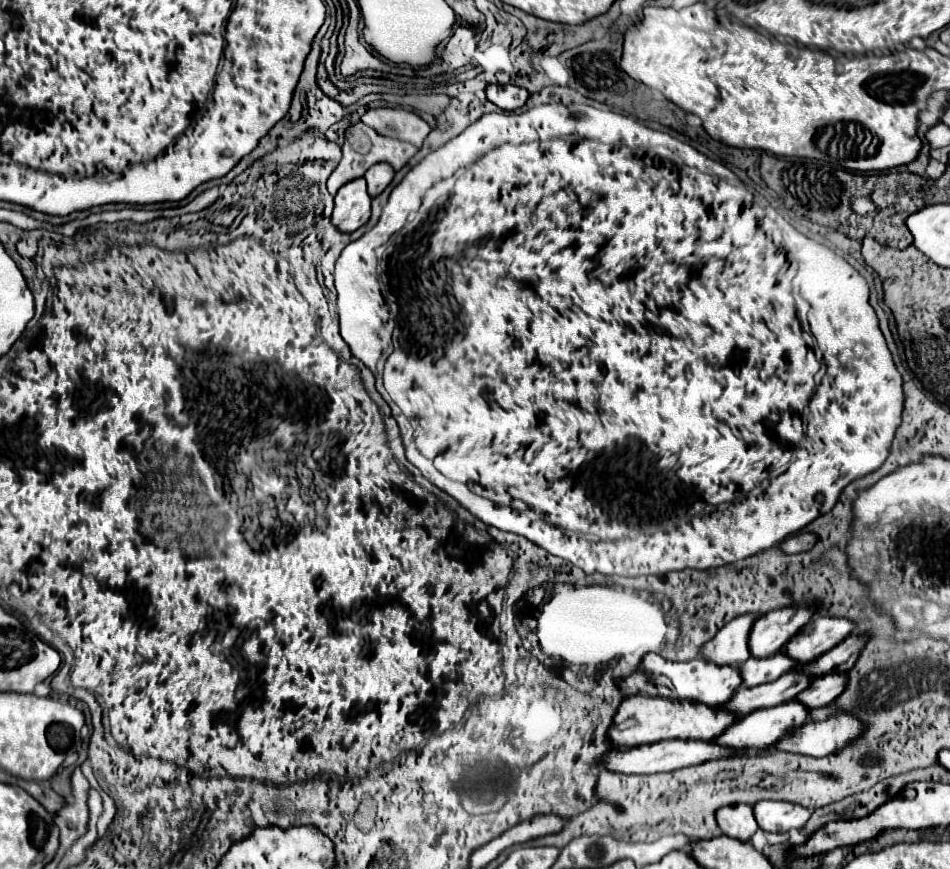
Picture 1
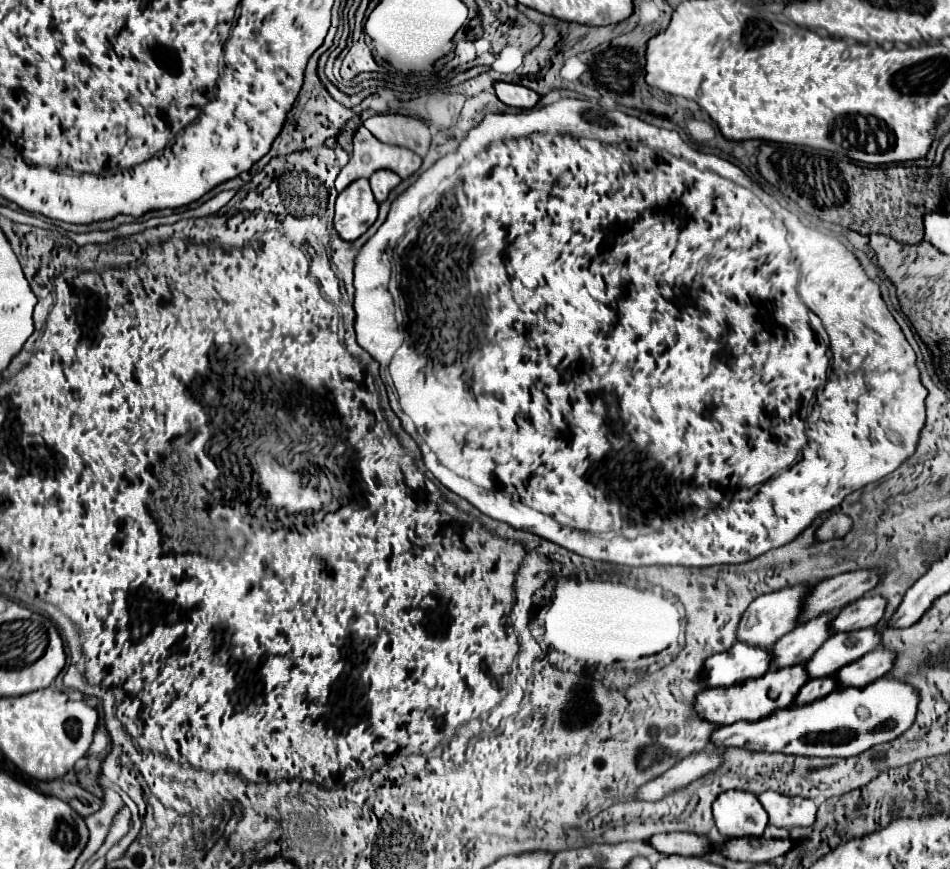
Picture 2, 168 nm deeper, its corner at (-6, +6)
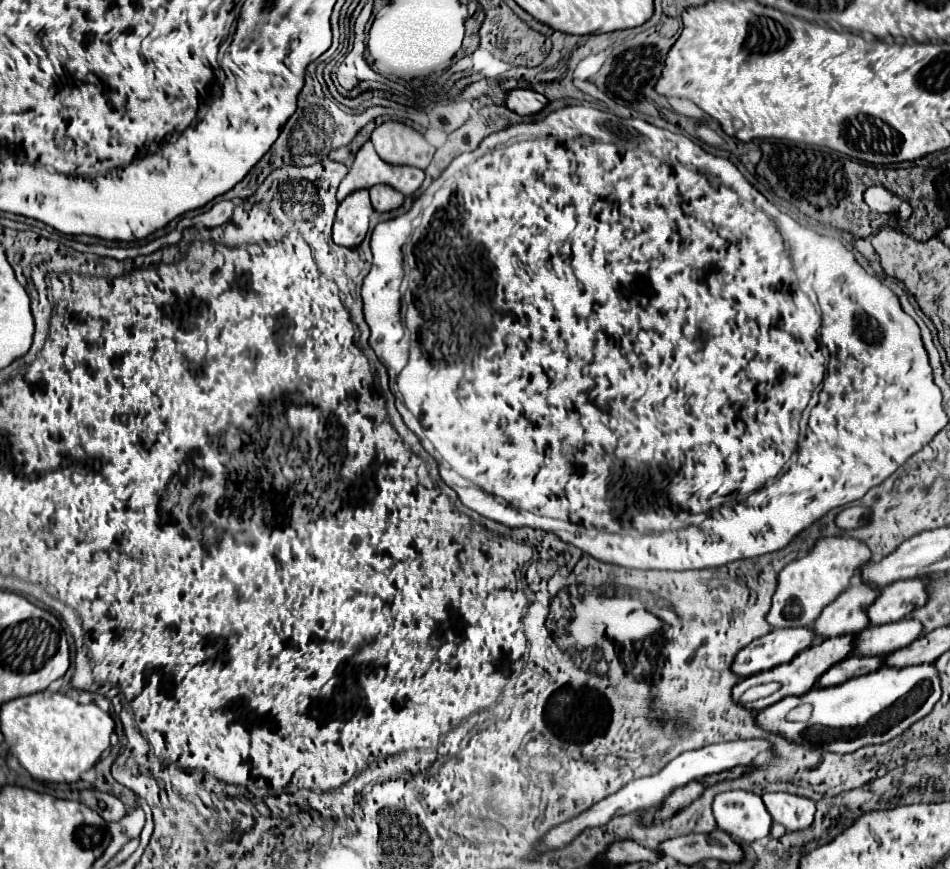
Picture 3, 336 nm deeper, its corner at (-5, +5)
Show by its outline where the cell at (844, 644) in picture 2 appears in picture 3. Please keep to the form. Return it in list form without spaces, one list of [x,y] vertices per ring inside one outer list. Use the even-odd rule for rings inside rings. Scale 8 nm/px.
[[[904,618],[900,622],[870,626],[856,634],[856,648],[852,654],[888,654],[906,648],[922,636],[922,622],[916,618]]]

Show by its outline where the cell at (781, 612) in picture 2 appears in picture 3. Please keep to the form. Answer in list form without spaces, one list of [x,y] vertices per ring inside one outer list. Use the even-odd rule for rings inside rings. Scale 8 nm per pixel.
[[[828,536],[816,540],[810,552],[796,562],[790,562],[778,576],[778,588],[772,596],[772,608],[768,612],[768,622],[774,628],[794,628],[812,626],[824,606],[836,600],[850,584],[852,578],[860,574],[862,566],[870,560],[870,548],[850,536]]]

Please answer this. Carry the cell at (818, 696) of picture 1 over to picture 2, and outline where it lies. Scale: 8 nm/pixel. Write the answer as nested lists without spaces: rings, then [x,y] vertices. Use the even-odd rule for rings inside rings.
[[[875,649],[873,653],[867,653],[863,659],[853,661],[853,665],[839,669],[837,671],[837,689],[861,687],[861,685],[873,683],[875,679],[883,677],[889,671],[889,667],[891,667],[889,659],[893,659],[893,657],[887,651]]]

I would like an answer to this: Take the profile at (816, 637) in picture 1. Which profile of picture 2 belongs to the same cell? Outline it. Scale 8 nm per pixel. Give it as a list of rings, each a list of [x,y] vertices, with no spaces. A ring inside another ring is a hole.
[[[879,595],[861,597],[839,611],[839,615],[829,623],[831,633],[839,631],[857,631],[865,627],[873,627],[881,621],[885,611],[885,599]]]

